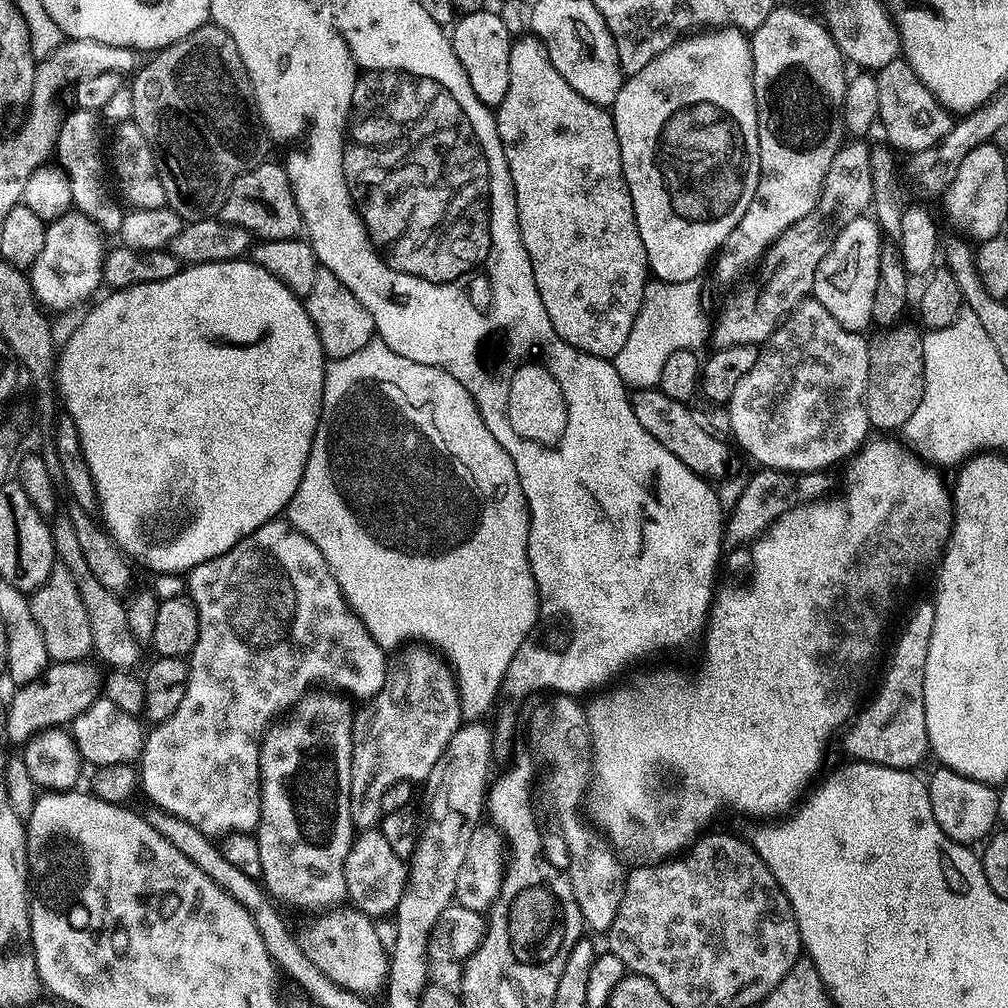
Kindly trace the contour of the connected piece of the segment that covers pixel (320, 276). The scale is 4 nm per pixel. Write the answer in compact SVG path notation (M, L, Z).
M321 267L314 278L314 287L310 294L303 297L304 309L310 314L310 322L318 330L318 338L322 342L322 350L328 360L346 358L346 354L355 354L362 350L376 336L374 318L354 298L354 294L340 281L330 269Z

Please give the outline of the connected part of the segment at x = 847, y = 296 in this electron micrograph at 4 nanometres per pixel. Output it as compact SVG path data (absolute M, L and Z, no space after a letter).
M865 214L854 218L838 234L838 238L830 246L826 258L818 262L818 274L814 274L814 286L811 295L838 321L851 332L863 333L864 327L872 324L874 310L874 294L880 281L880 228Z

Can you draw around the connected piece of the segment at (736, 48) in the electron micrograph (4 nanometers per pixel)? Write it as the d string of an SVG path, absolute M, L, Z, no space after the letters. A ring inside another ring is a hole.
M727 26L715 30L704 30L699 34L688 34L677 39L650 66L642 66L638 74L627 77L618 90L618 98L610 106L614 130L618 134L618 146L622 154L622 174L630 190L630 202L634 206L634 218L638 222L638 234L642 234L642 246L646 246L646 258L651 275L657 281L673 284L690 282L703 277L704 267L713 263L714 257L723 249L726 238L734 226L738 226L754 190L758 190L760 177L760 151L758 150L758 110L754 98L754 78L752 77L752 41L739 28Z

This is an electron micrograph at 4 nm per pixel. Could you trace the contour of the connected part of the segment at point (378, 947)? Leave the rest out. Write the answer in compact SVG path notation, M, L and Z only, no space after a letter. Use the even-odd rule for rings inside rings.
M333 906L321 911L304 929L299 929L300 949L330 978L351 992L373 994L383 987L388 977L386 944L380 941L380 932L375 928L373 917L357 910L355 906Z

